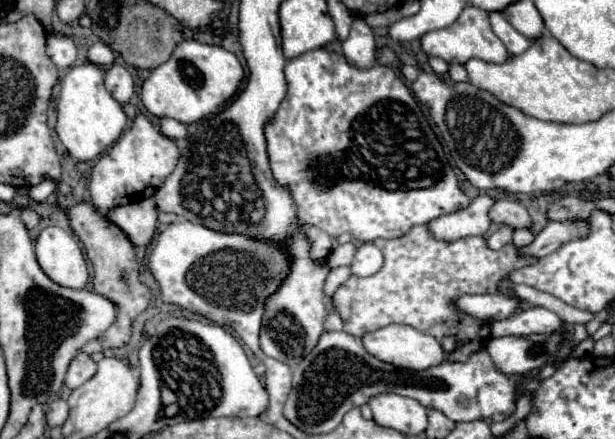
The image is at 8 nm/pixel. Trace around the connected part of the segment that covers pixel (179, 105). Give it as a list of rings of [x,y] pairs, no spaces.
[[[194,39],[178,43],[172,57],[156,67],[142,83],[142,103],[156,117],[170,117],[180,123],[196,123],[216,113],[240,87],[244,67],[238,57],[220,45],[206,45]]]

